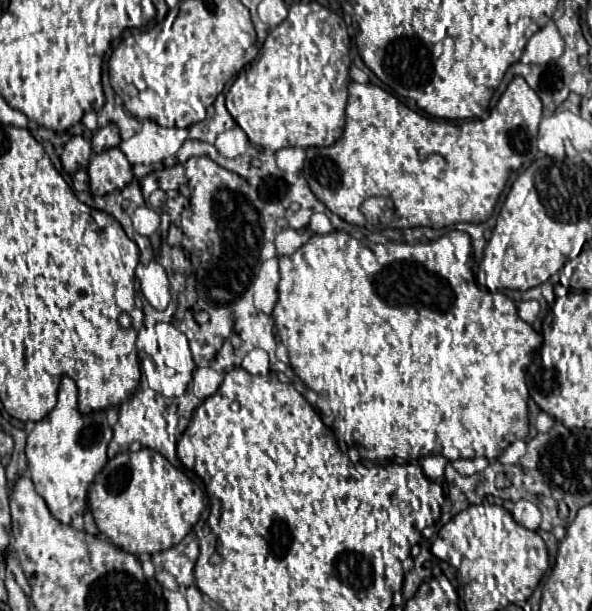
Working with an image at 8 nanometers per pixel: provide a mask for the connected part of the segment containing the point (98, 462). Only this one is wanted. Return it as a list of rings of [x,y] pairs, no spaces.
[[[63,375],[61,383],[59,383],[59,391],[57,391],[57,405],[53,407],[53,411],[43,417],[41,421],[35,423],[33,431],[27,437],[27,475],[35,485],[35,491],[45,499],[51,515],[55,519],[59,519],[61,523],[69,525],[71,517],[75,513],[83,513],[85,511],[85,497],[87,497],[87,487],[89,483],[95,479],[97,471],[101,471],[107,463],[107,445],[113,437],[113,429],[107,423],[107,413],[105,411],[93,411],[93,413],[79,413],[77,407],[77,387],[73,383],[71,377]]]

